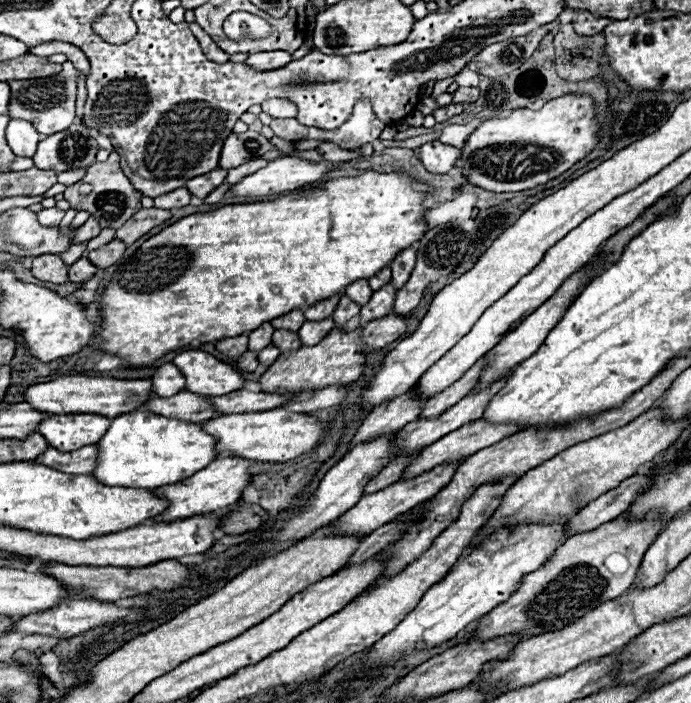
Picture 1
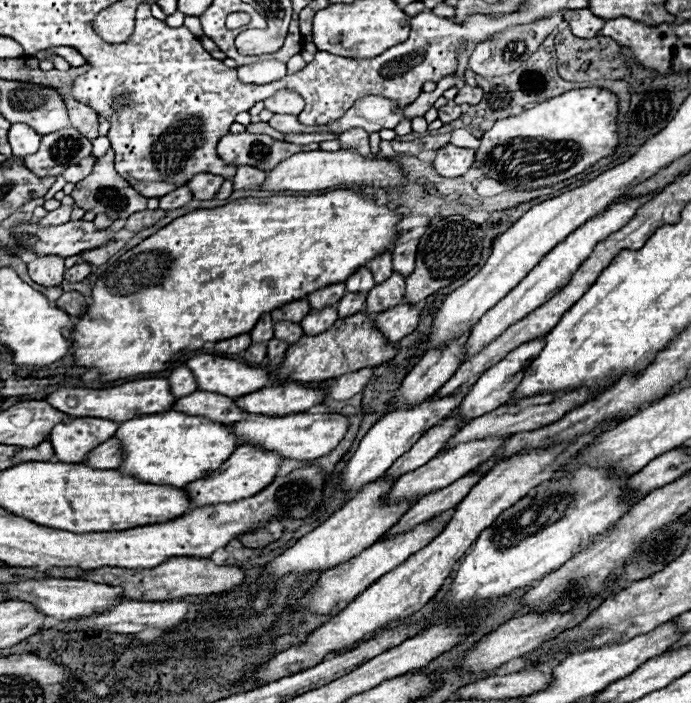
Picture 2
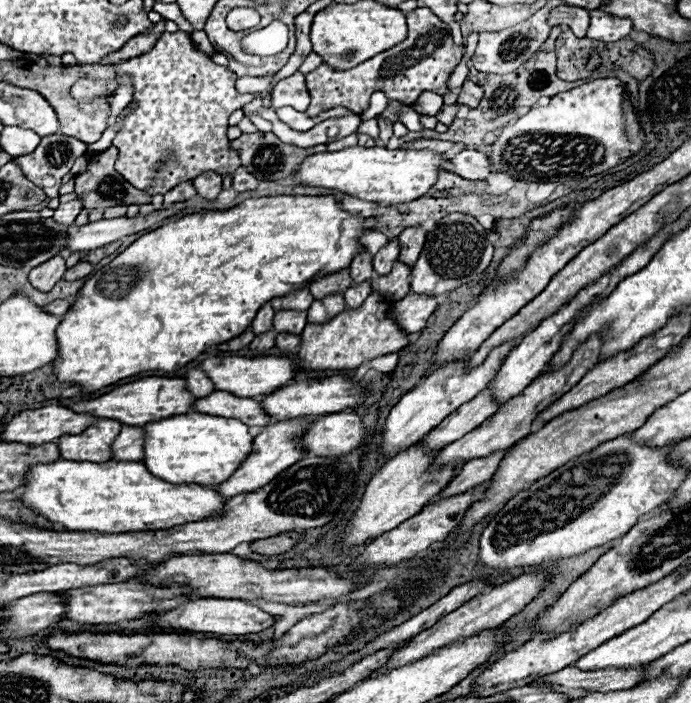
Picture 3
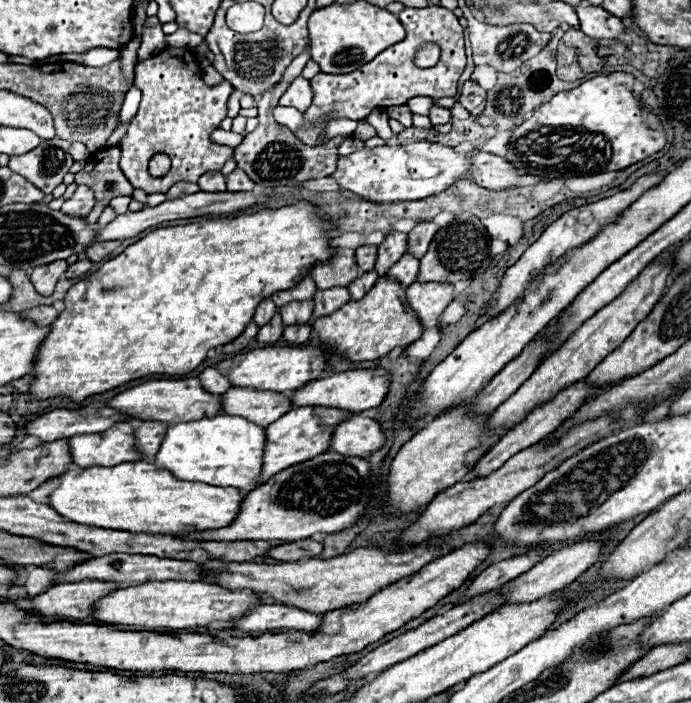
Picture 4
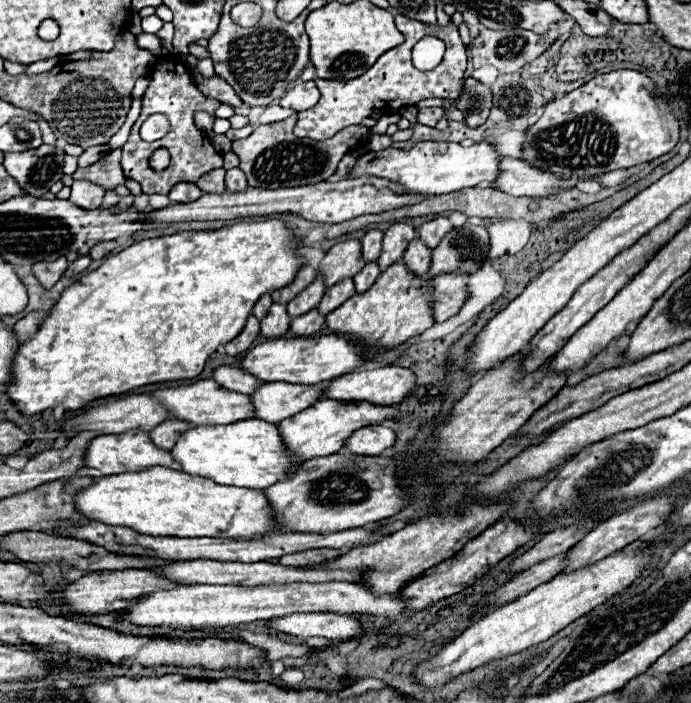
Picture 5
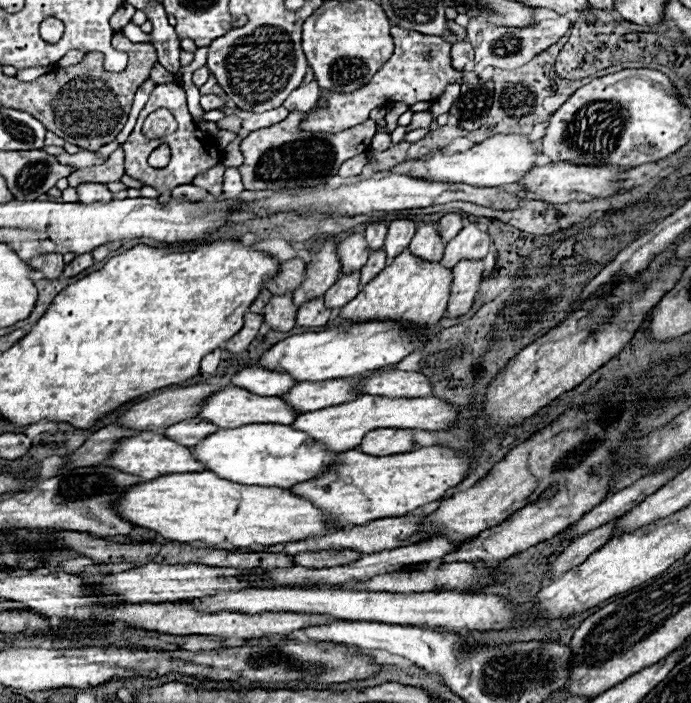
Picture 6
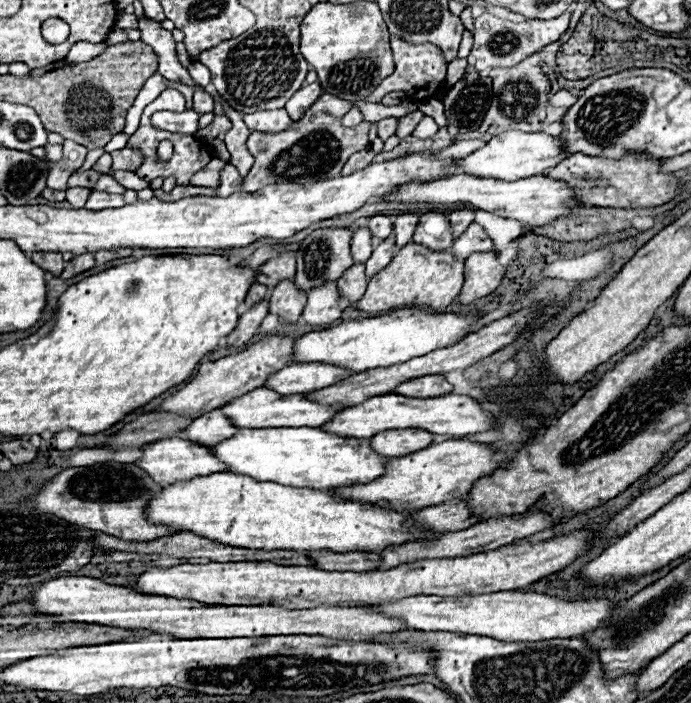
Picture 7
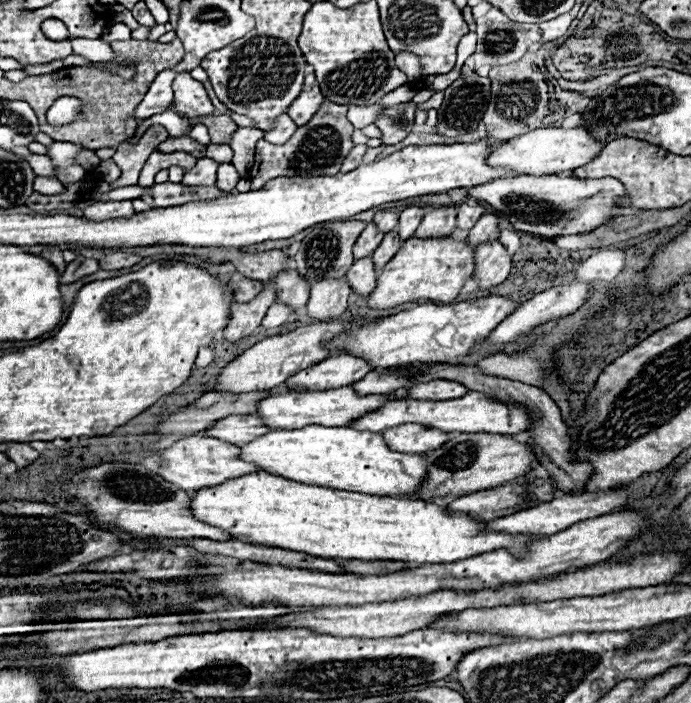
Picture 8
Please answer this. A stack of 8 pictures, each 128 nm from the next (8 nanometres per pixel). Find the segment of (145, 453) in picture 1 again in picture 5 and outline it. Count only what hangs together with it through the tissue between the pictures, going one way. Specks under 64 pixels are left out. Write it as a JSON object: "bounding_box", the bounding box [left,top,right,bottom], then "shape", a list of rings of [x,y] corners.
{"bounding_box":[172,418,306,490],"shape":[[[250,418],[236,424],[224,426],[198,426],[180,436],[172,454],[182,464],[182,472],[210,478],[218,484],[226,486],[242,486],[264,490],[274,486],[280,480],[288,480],[292,476],[292,468],[298,468],[306,462],[302,456],[294,456],[288,452],[278,426]]]}

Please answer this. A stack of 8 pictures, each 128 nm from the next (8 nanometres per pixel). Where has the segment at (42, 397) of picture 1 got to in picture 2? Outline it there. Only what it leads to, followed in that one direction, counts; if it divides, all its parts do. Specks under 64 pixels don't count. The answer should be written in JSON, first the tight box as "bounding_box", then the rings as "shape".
{"bounding_box":[46,378,176,420],"shape":[[[146,378],[146,380],[134,380],[126,382],[116,388],[108,390],[92,390],[92,388],[58,388],[54,394],[46,398],[54,408],[60,412],[66,412],[68,416],[80,418],[80,416],[90,416],[90,418],[106,418],[106,420],[132,420],[136,416],[148,416],[152,412],[166,412],[172,410],[176,404],[176,398],[170,392],[170,384],[166,378]]]}

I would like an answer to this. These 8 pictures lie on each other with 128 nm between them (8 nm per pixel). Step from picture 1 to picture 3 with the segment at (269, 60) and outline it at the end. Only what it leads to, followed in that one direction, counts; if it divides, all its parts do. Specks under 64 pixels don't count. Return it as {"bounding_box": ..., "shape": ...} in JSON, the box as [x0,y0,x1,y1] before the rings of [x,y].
{"bounding_box":[236,76,272,94],"shape":[[[272,76],[270,78],[238,78],[236,80],[236,90],[240,94],[256,94],[256,92],[264,92],[268,88],[268,84],[272,82]]]}

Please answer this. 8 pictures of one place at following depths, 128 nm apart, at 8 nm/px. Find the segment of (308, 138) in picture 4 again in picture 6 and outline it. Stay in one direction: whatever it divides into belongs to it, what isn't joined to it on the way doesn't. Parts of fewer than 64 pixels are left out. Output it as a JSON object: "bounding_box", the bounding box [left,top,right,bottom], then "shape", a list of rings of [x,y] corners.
{"bounding_box":[302,26,462,132],"shape":[[[392,26],[390,34],[395,41],[392,58],[384,64],[384,68],[380,68],[380,72],[376,72],[372,82],[352,94],[326,92],[328,108],[310,114],[302,122],[304,130],[342,132],[368,120],[370,110],[384,106],[386,102],[406,102],[408,106],[412,106],[416,102],[436,100],[448,84],[462,80],[462,72],[454,70],[450,64],[450,44],[446,40],[440,40],[436,36],[420,36],[420,32],[408,32],[396,26]]]}

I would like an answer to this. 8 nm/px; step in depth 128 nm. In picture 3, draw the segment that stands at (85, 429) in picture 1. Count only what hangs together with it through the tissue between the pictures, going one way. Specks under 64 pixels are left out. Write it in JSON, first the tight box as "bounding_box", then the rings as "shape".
{"bounding_box":[58,420,122,462],"shape":[[[100,420],[82,434],[68,434],[58,440],[62,460],[90,460],[108,462],[112,460],[112,444],[122,430],[118,420]]]}

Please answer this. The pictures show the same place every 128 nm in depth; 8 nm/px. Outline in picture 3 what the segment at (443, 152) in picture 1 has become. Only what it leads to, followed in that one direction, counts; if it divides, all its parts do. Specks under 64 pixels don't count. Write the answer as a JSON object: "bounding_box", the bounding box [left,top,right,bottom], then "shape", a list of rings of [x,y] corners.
{"bounding_box":[450,150,492,180],"shape":[[[462,150],[450,158],[450,168],[466,180],[486,180],[492,174],[490,158],[478,150]]]}

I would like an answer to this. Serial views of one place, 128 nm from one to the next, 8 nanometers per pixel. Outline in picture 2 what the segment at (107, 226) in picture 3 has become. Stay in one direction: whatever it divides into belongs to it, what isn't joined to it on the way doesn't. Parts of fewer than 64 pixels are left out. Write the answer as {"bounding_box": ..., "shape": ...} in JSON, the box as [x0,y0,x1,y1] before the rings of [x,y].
{"bounding_box":[14,220,110,256],"shape":[[[76,220],[76,222],[66,222],[60,226],[40,226],[40,224],[16,224],[14,236],[22,240],[22,232],[30,234],[36,238],[34,244],[28,244],[34,254],[44,256],[44,254],[54,254],[54,256],[76,256],[80,252],[104,246],[110,242],[110,232],[100,230],[94,226],[94,222],[86,220]]]}

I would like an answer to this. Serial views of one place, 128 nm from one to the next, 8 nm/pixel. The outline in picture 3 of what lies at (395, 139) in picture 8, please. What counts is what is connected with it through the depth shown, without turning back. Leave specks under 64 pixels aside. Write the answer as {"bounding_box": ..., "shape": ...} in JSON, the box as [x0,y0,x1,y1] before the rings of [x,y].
{"bounding_box":[436,104,458,126],"shape":[[[454,104],[454,106],[442,106],[440,112],[436,114],[436,118],[438,118],[438,122],[450,126],[452,120],[454,120],[454,116],[456,116],[456,112],[458,112],[458,104]]]}

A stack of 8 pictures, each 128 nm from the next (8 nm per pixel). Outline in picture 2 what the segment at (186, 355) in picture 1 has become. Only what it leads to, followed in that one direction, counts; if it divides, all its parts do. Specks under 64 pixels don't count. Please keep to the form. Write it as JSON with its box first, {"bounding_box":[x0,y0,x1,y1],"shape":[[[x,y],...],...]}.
{"bounding_box":[186,354,270,398],"shape":[[[198,354],[186,362],[198,380],[198,388],[240,398],[262,390],[270,382],[270,370],[212,354]]]}

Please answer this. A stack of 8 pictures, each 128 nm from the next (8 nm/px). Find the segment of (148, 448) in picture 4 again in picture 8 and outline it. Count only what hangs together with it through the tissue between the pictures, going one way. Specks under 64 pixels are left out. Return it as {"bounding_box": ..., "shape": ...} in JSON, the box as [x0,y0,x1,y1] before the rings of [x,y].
{"bounding_box":[206,414,272,446],"shape":[[[236,414],[236,416],[228,416],[224,420],[218,420],[206,432],[208,432],[208,436],[216,436],[220,440],[228,440],[230,444],[242,446],[242,444],[248,444],[248,442],[272,432],[272,428],[268,428],[258,414]]]}

